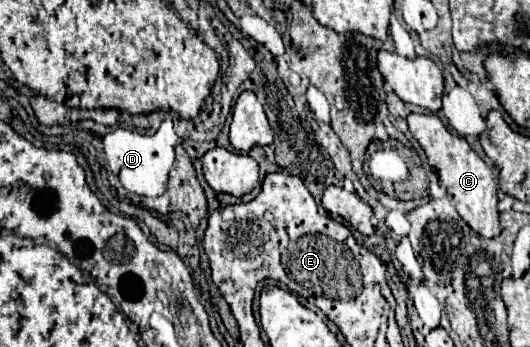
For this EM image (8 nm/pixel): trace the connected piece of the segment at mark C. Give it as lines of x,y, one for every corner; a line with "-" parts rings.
410,114
408,126
412,136
426,152
430,166
436,170
440,178
440,186
446,188
448,198
456,208
456,212
460,214
460,218
478,236
496,238
500,234
500,222
498,222
498,178
494,174
494,168
490,168
462,136
450,132
436,114

